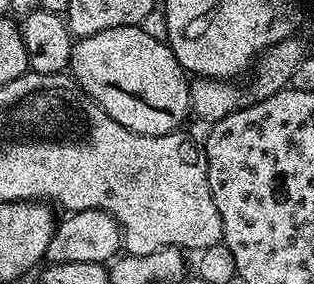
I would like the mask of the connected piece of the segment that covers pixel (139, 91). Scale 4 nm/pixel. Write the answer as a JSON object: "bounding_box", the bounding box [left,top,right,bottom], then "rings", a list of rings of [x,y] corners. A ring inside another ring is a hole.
{"bounding_box":[69,26,190,135],"rings":[[[141,26],[117,27],[104,29],[95,35],[88,35],[77,40],[70,51],[69,70],[78,80],[79,87],[92,96],[100,107],[103,107],[112,118],[120,121],[129,131],[141,135],[168,135],[179,130],[190,109],[190,83],[187,72],[176,61],[166,43],[148,37]]]}

